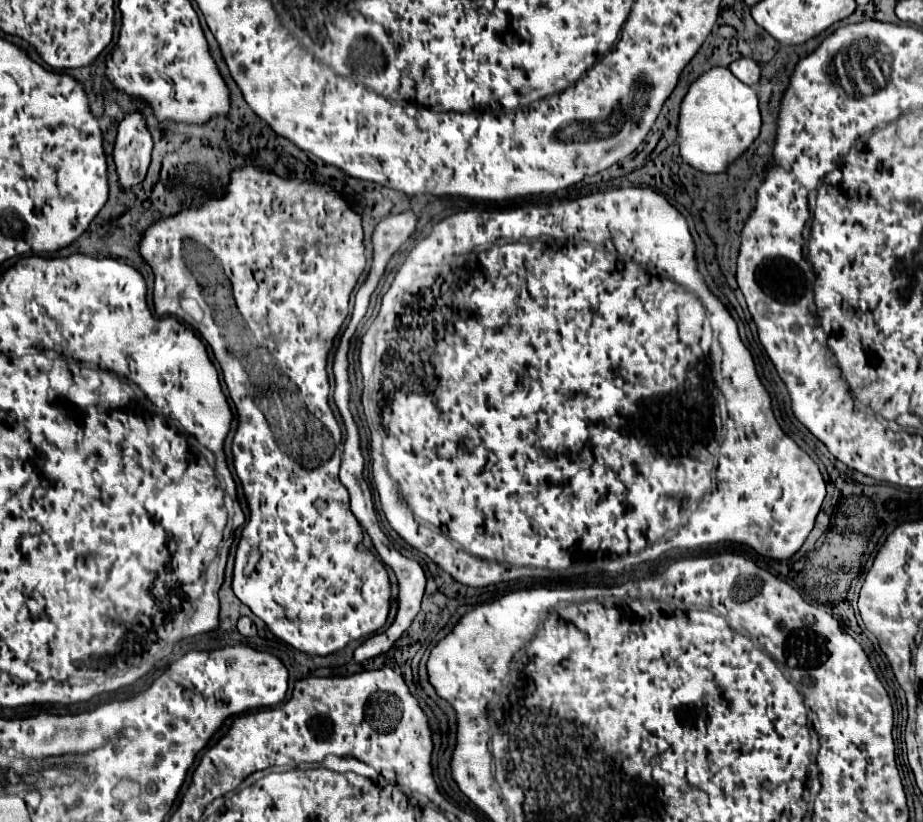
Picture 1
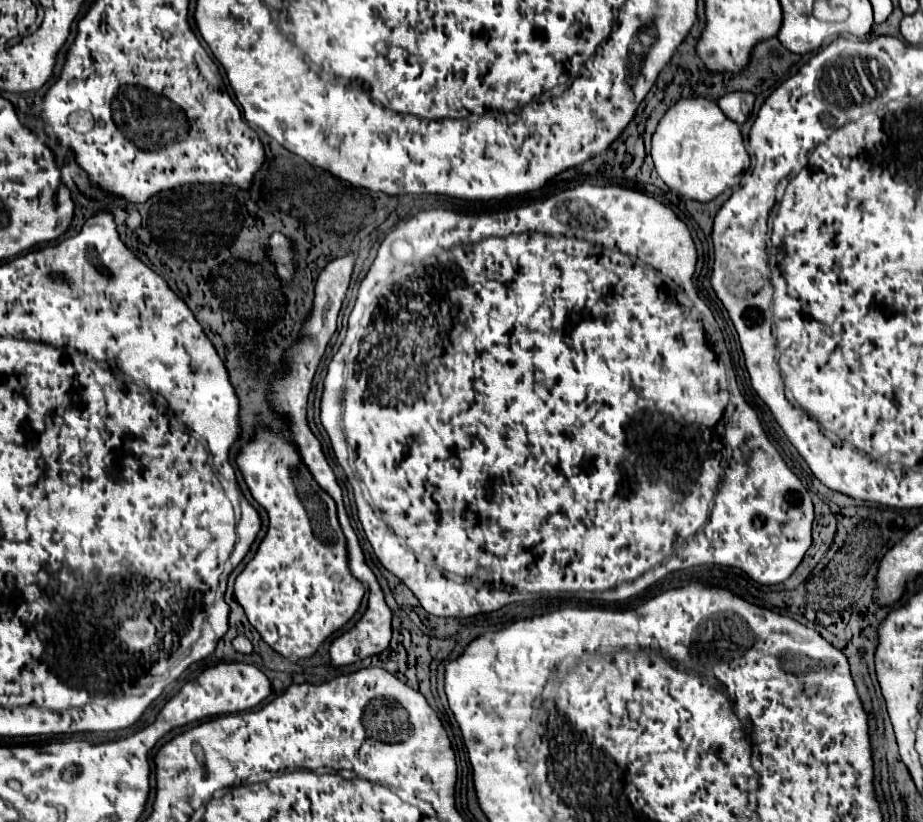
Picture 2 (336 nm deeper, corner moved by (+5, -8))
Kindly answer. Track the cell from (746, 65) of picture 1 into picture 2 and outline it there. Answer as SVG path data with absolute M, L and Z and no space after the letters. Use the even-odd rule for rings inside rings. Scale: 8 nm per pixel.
M734 91L734 93L726 93L720 101L718 101L720 109L736 123L744 123L754 107L754 95L748 91Z

